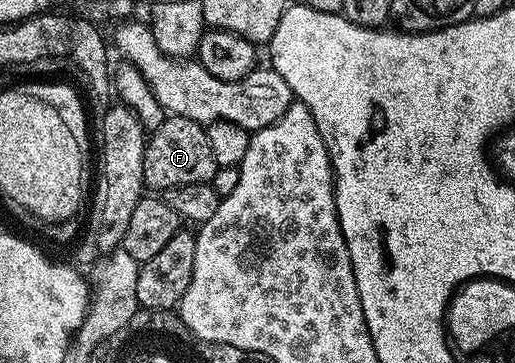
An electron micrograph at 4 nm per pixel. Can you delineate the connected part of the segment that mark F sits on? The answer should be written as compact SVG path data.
M166 116L146 139L144 180L147 191L161 192L168 188L176 188L180 184L210 182L215 169L216 163L203 123L188 120L184 116Z

